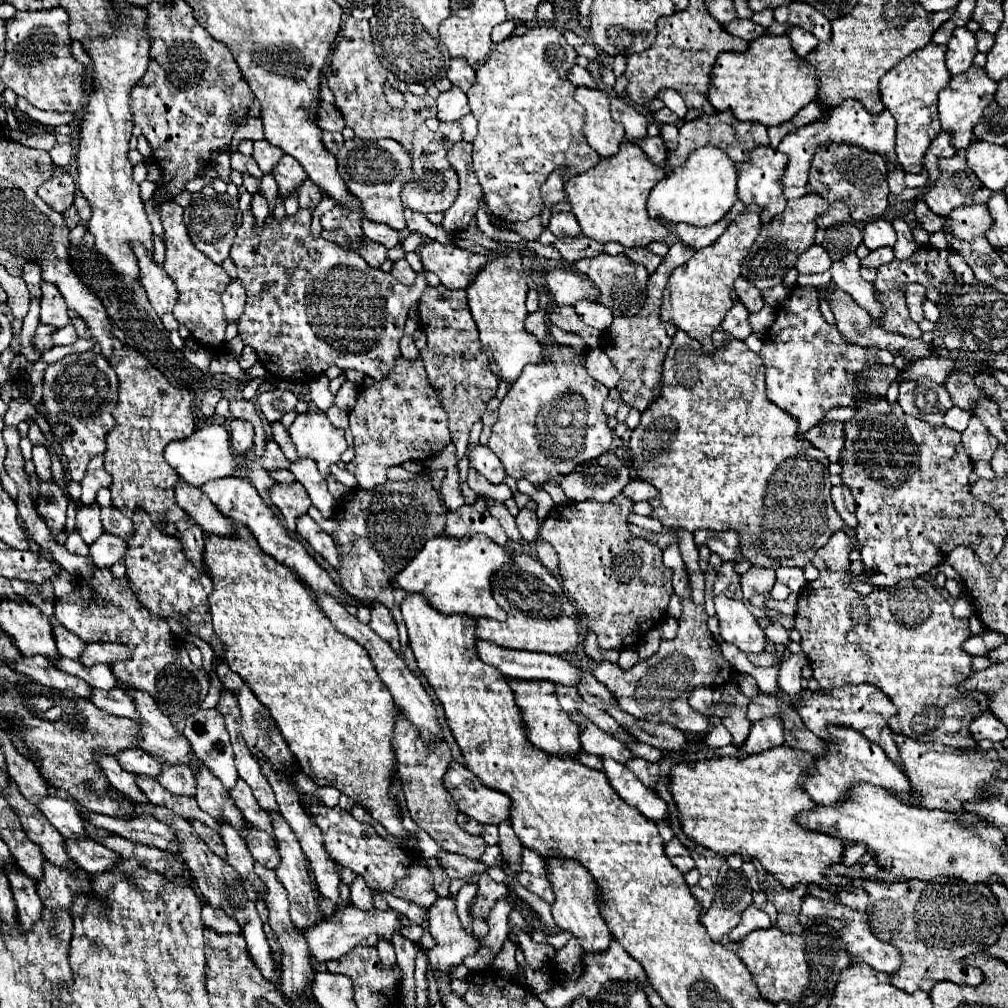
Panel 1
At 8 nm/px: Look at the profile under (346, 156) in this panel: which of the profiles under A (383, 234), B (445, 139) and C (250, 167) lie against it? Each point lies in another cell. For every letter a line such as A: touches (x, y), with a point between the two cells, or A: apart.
A: touches (381, 223)
B: touches (405, 151)
C: apart

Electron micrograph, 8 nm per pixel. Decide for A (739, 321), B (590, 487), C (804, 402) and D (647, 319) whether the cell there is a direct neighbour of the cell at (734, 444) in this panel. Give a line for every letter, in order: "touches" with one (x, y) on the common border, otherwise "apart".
A: touches (731, 335)
B: touches (630, 469)
C: touches (773, 402)
D: touches (661, 372)

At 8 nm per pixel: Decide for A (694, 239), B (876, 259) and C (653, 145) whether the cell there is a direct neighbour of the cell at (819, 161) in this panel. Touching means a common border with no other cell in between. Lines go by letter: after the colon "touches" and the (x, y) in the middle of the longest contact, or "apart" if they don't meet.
A: apart
B: apart
C: apart

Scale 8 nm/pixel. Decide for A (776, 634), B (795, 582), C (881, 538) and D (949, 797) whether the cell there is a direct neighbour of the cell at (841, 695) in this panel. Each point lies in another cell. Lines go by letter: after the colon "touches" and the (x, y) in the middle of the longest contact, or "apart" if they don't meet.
A: apart
B: apart
C: apart
D: touches (897, 750)

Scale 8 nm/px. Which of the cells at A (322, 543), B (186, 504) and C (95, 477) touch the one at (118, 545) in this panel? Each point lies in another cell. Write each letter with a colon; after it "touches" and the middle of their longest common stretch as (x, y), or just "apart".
A: apart
B: apart
C: apart

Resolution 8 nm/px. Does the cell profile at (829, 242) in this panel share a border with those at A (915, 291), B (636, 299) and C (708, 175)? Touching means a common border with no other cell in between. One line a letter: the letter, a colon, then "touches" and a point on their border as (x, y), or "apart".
A: apart
B: apart
C: apart

